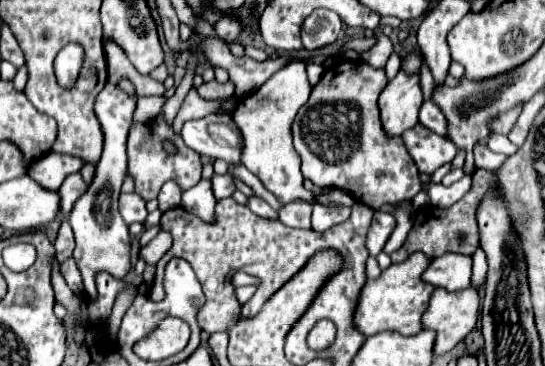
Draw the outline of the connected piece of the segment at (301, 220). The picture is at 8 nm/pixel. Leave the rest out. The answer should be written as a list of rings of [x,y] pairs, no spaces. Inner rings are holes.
[[[294,200],[288,204],[282,204],[278,210],[278,220],[288,226],[298,228],[310,228],[310,214],[312,214],[312,202],[310,200]]]

